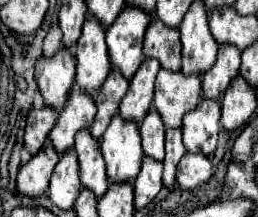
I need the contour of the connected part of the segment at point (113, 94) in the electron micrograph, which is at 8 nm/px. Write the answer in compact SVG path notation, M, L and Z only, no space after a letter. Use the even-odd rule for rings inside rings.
M113 70L109 78L105 80L105 86L95 94L95 106L97 106L97 116L91 126L91 136L101 142L101 134L107 130L111 124L111 118L119 112L119 104L129 90L129 82L121 76L121 72Z

